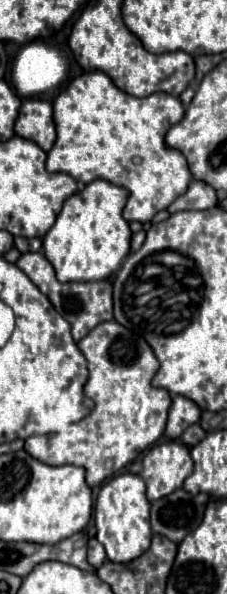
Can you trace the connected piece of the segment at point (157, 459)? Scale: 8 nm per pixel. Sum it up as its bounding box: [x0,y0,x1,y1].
[140,441,192,501]

